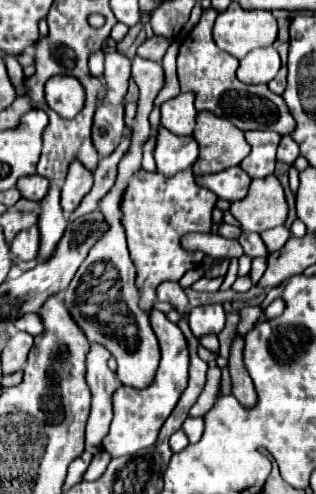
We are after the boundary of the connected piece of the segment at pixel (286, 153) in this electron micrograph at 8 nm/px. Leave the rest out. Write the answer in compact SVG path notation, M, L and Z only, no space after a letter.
M284 135L282 141L280 141L280 145L278 145L278 155L276 155L276 159L282 161L282 163L292 165L292 163L296 161L296 157L298 157L298 145L296 145L296 141L294 141L292 137Z

